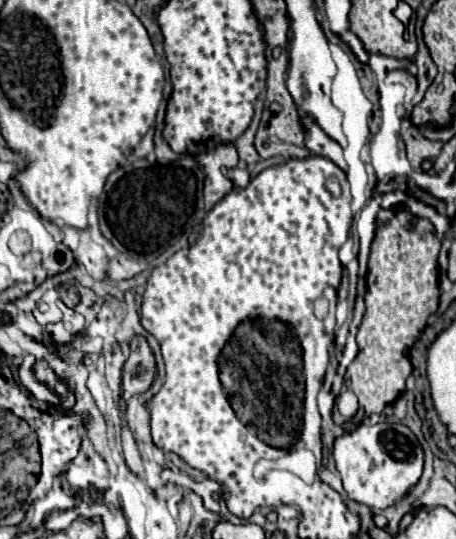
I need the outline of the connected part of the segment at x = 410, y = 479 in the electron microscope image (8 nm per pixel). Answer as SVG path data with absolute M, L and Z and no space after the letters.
M380 422L374 426L360 424L356 430L338 436L334 440L334 460L348 498L374 510L384 510L418 482L424 454L408 426Z

